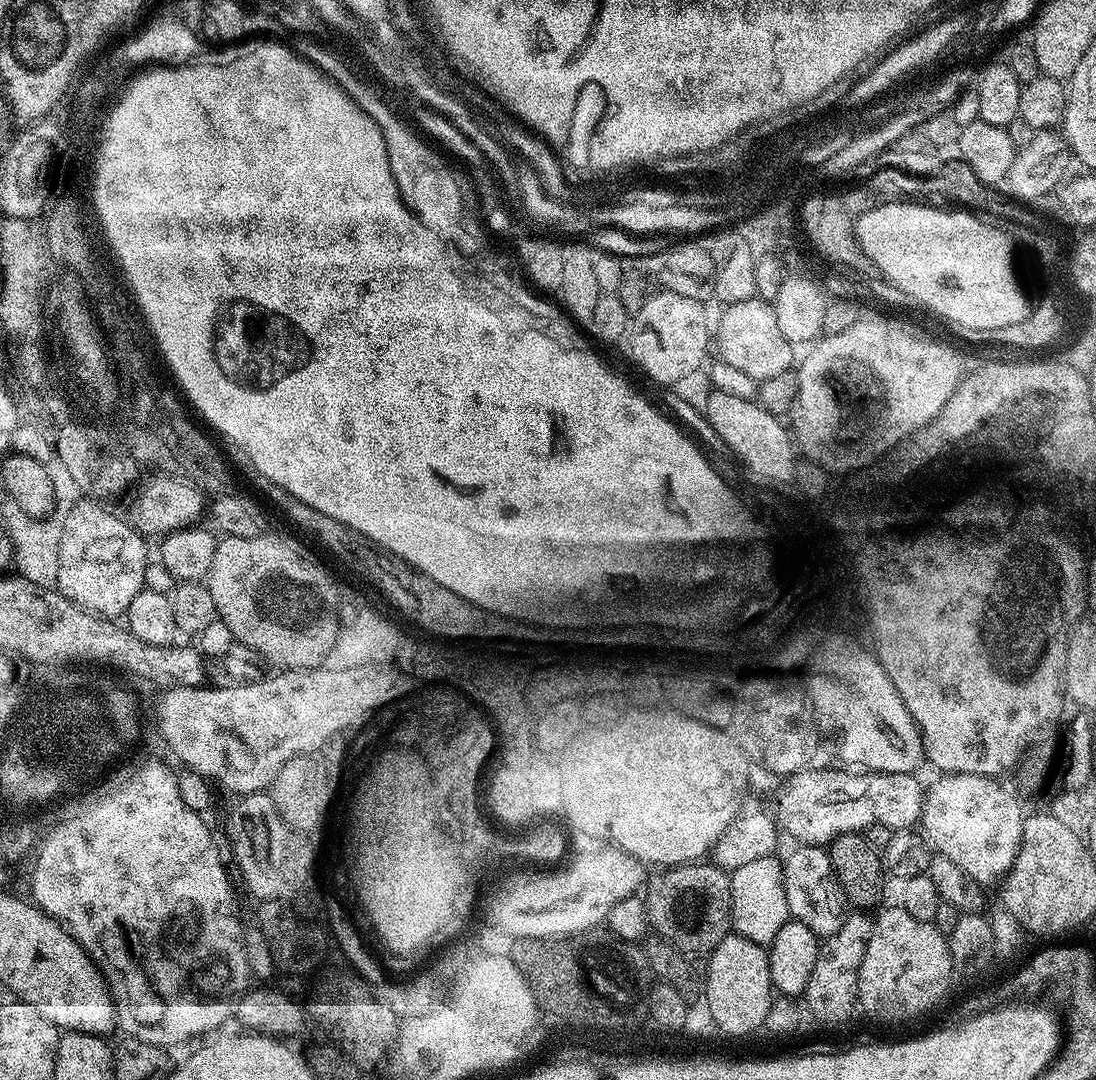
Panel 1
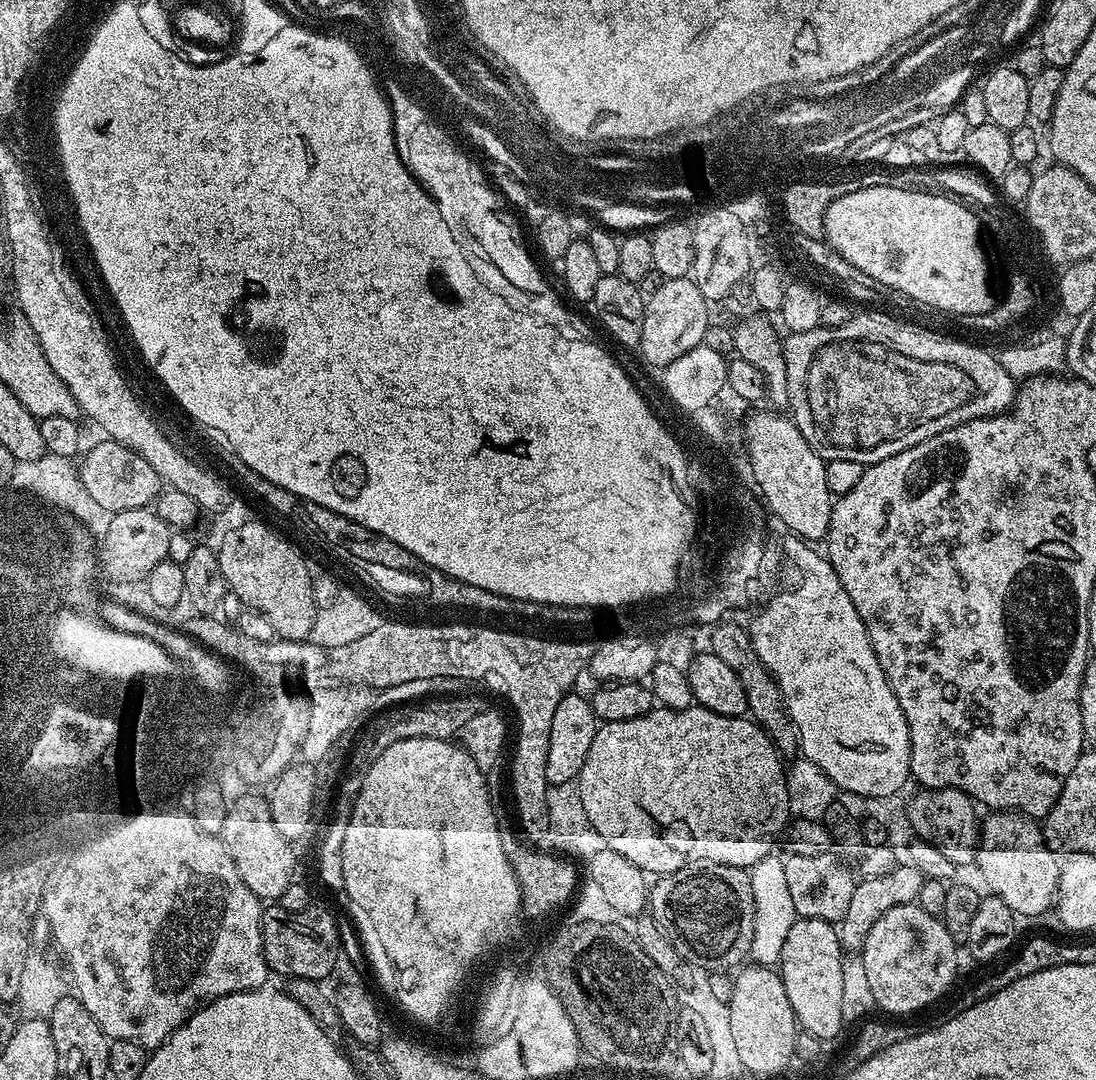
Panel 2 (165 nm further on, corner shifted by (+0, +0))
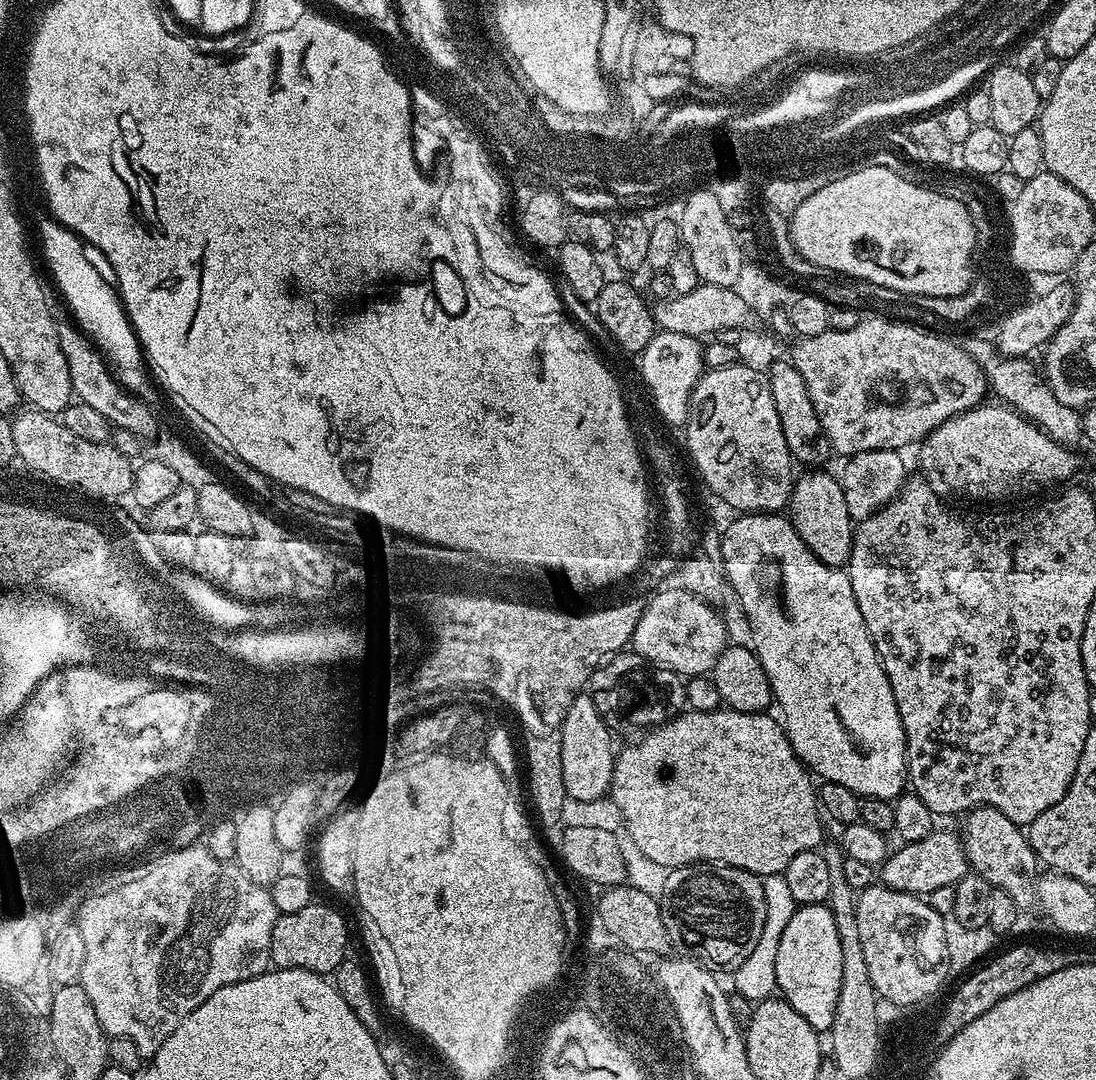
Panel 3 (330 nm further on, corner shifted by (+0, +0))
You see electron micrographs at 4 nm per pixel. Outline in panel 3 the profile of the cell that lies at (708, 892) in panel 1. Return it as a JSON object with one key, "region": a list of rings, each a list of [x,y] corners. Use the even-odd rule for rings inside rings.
{"region":[[[701,862],[682,868],[673,868],[664,877],[664,884],[658,893],[662,922],[666,922],[666,932],[676,941],[681,955],[690,960],[698,960],[705,966],[717,964],[720,968],[735,970],[739,964],[750,958],[750,950],[758,946],[762,926],[766,922],[766,894],[764,882],[759,876],[729,864]]]}

